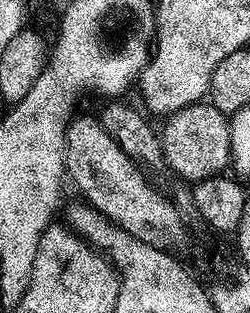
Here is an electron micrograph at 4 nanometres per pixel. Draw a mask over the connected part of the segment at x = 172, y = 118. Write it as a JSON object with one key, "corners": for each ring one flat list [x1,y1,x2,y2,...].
{"corners":[[209,101,193,102,188,108,169,115,165,119,166,127,161,127,162,151,166,157,166,166,174,169,190,184,216,178,223,173,225,166,232,162,230,154,230,118,220,113]]}

